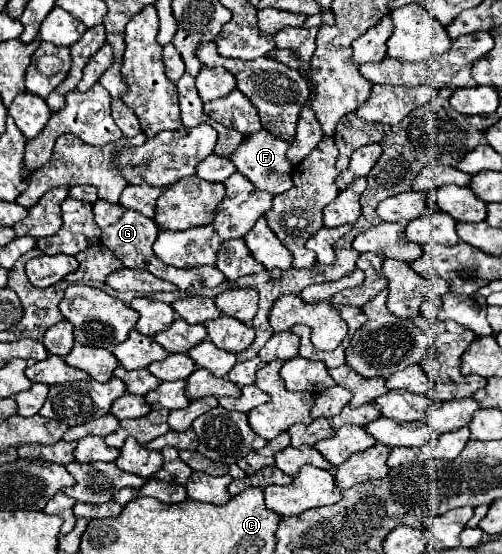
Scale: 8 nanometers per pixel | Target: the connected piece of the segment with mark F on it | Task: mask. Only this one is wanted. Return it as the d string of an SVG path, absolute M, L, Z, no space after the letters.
M258 130L250 136L246 136L242 140L242 144L236 148L236 152L230 156L230 160L234 162L234 166L238 168L240 174L244 174L258 190L270 192L272 196L286 192L288 188L292 188L292 164L286 158L286 150L288 150L288 142L272 136L268 130Z

